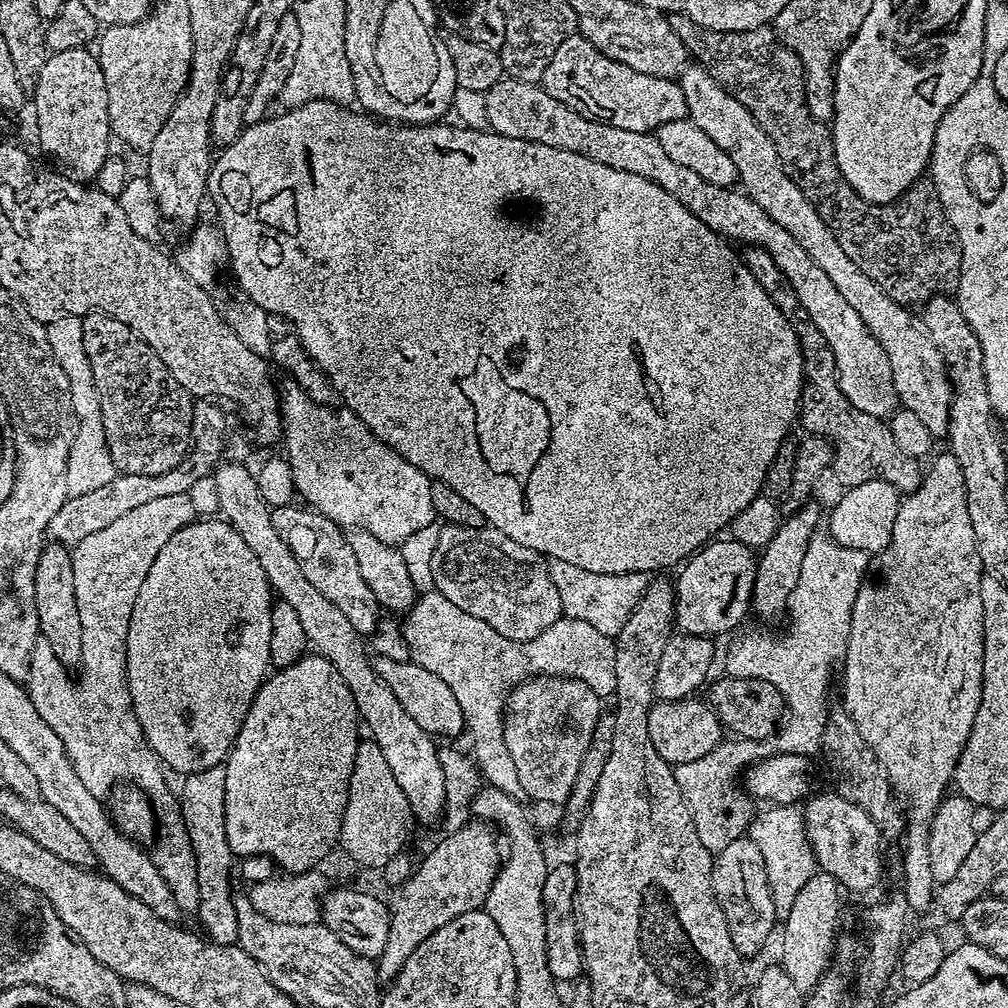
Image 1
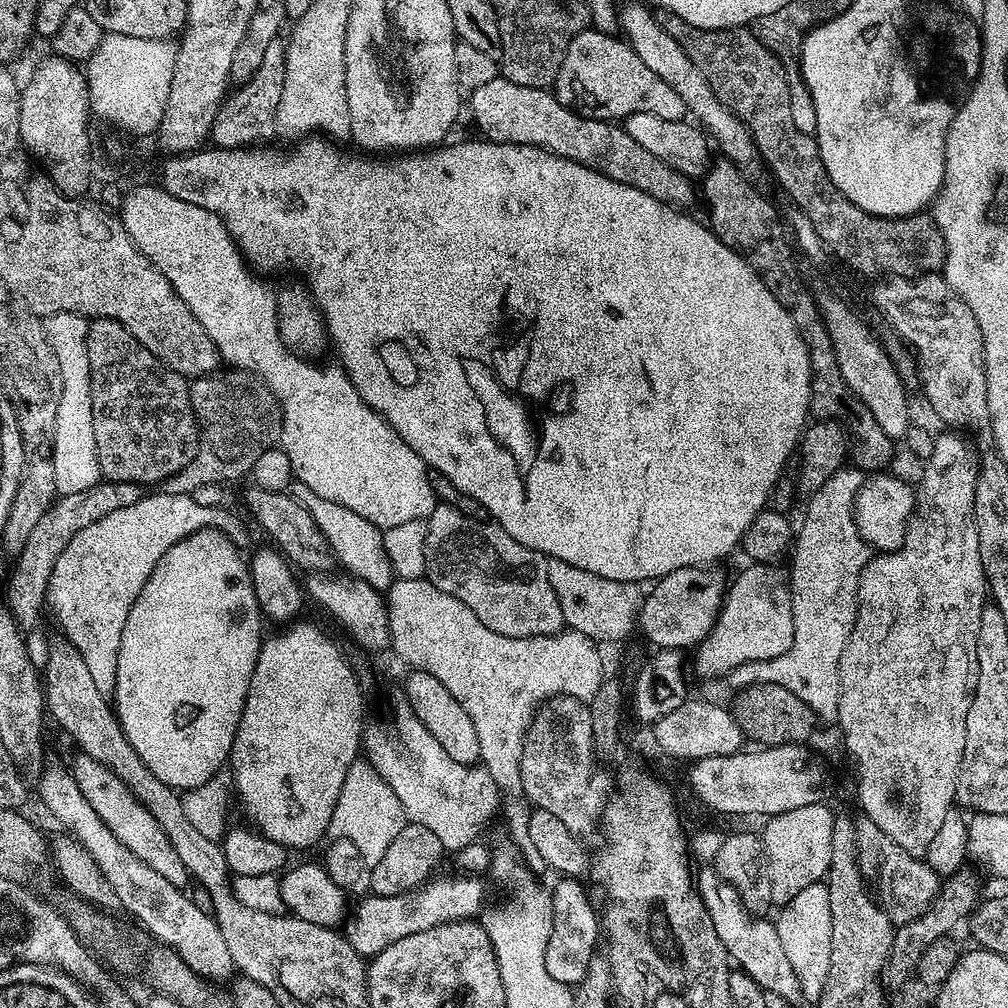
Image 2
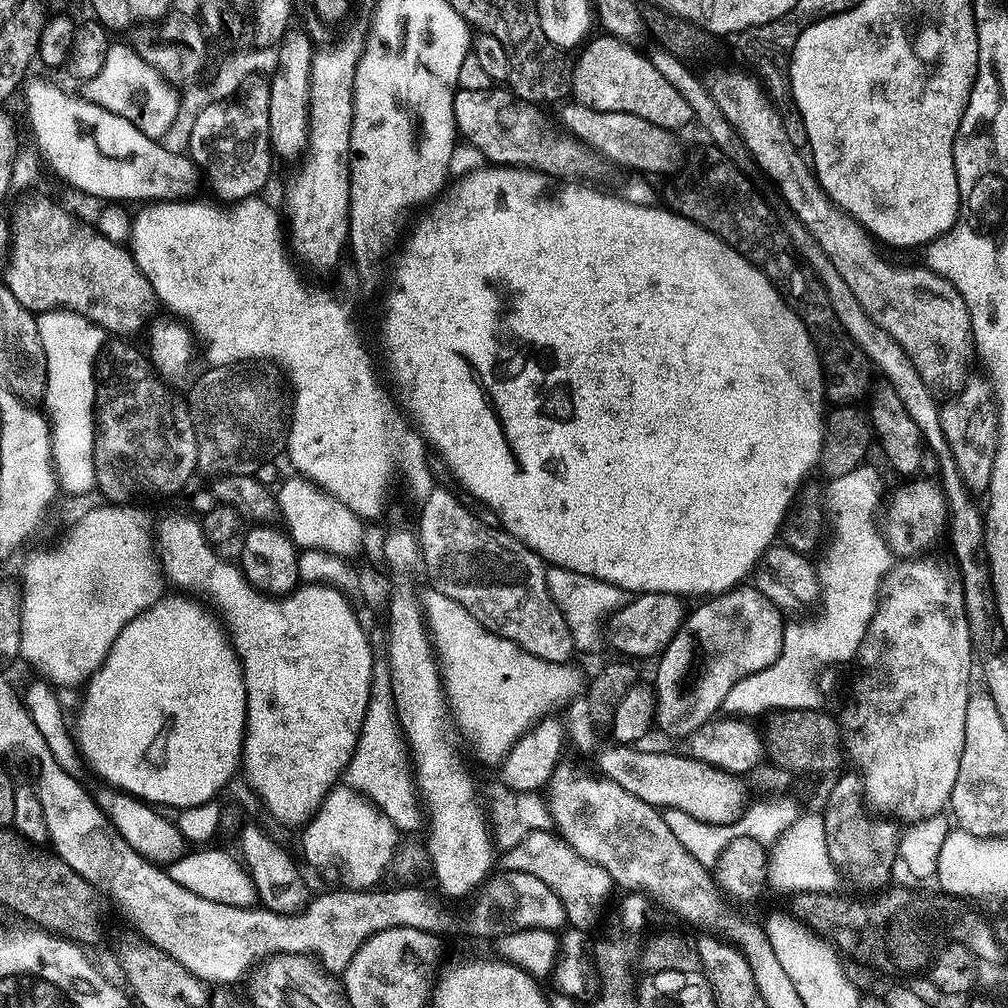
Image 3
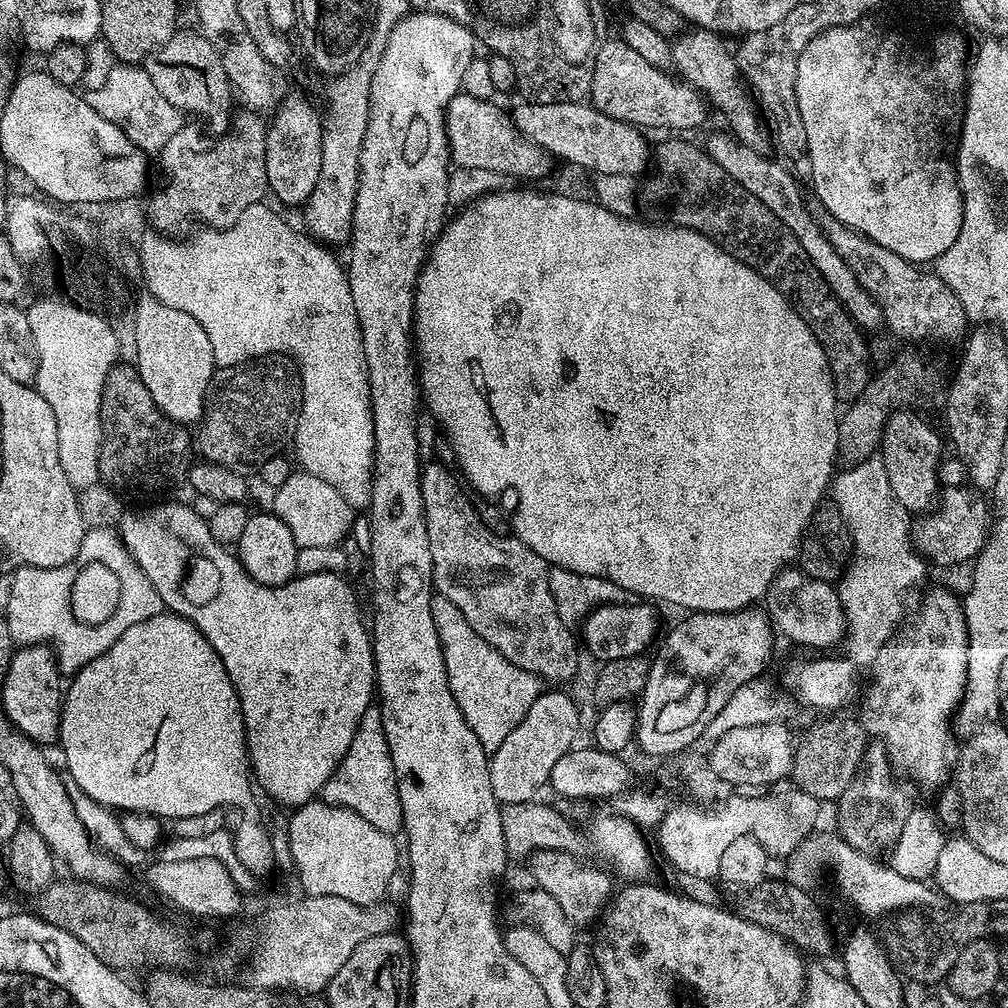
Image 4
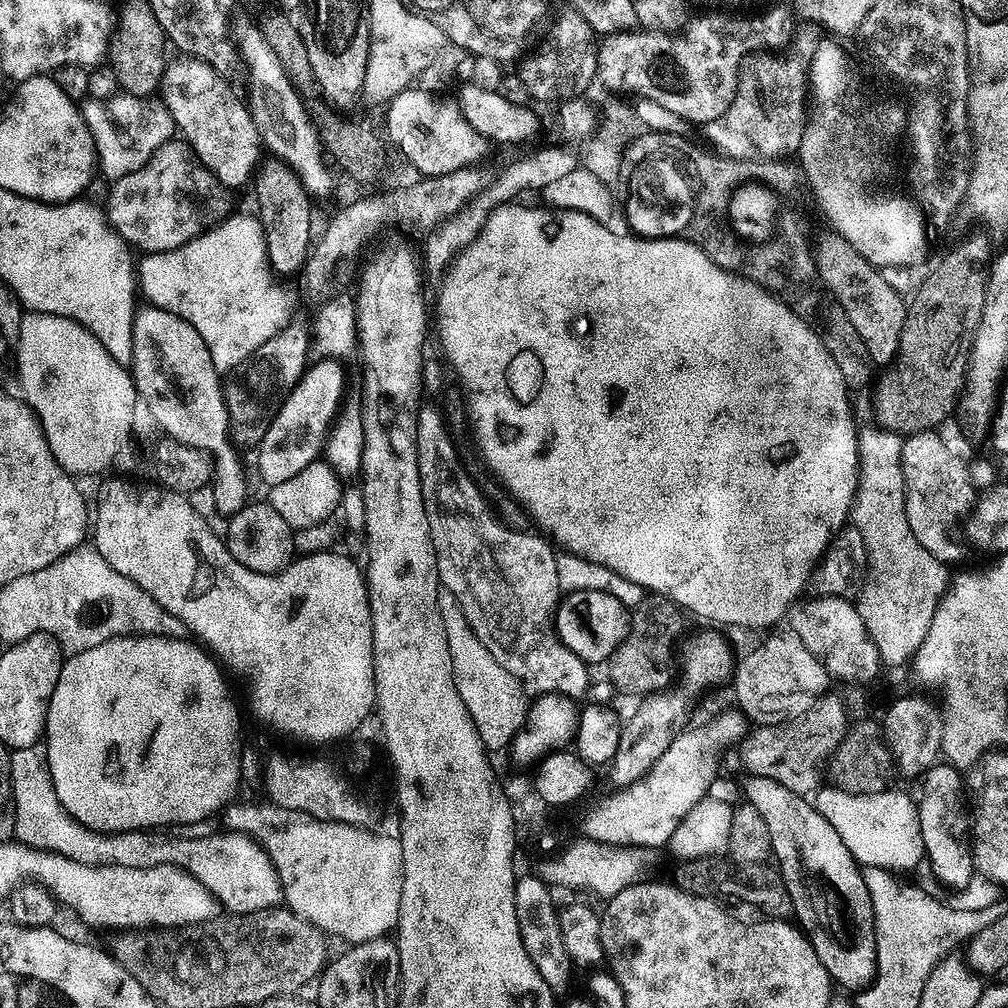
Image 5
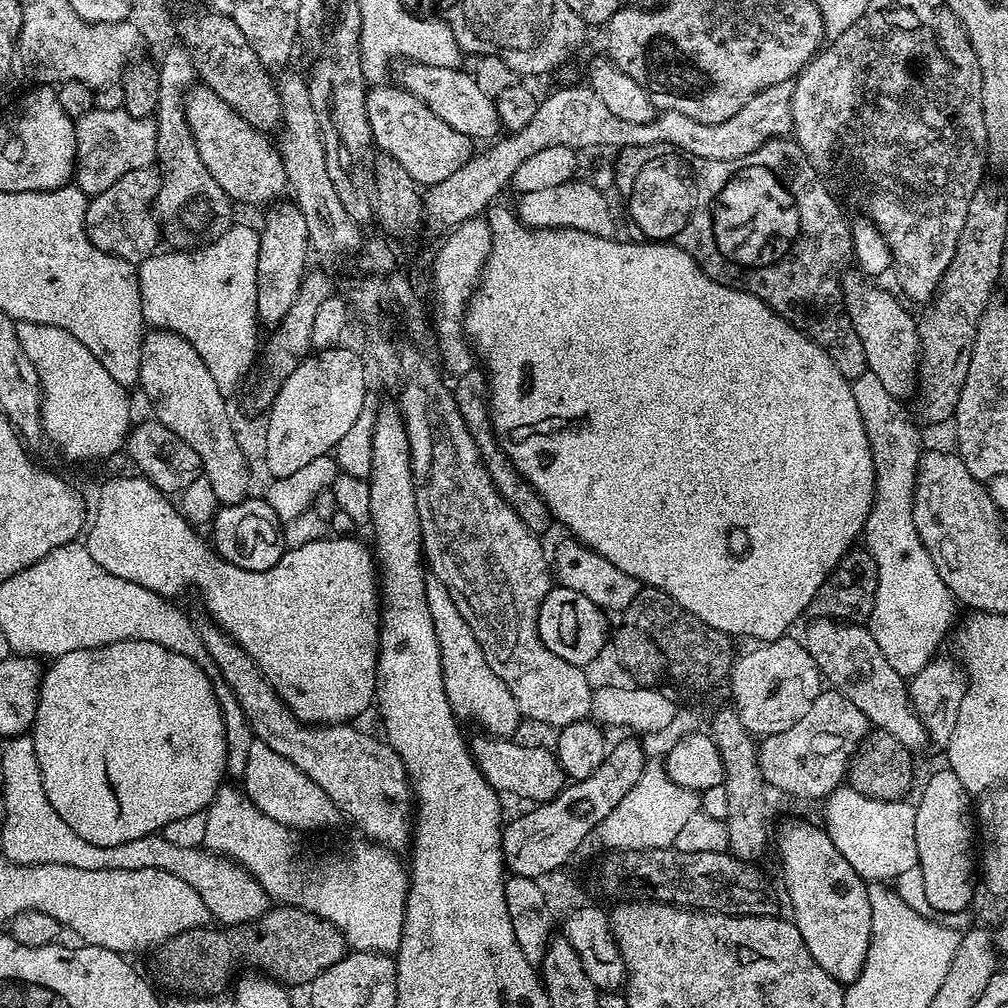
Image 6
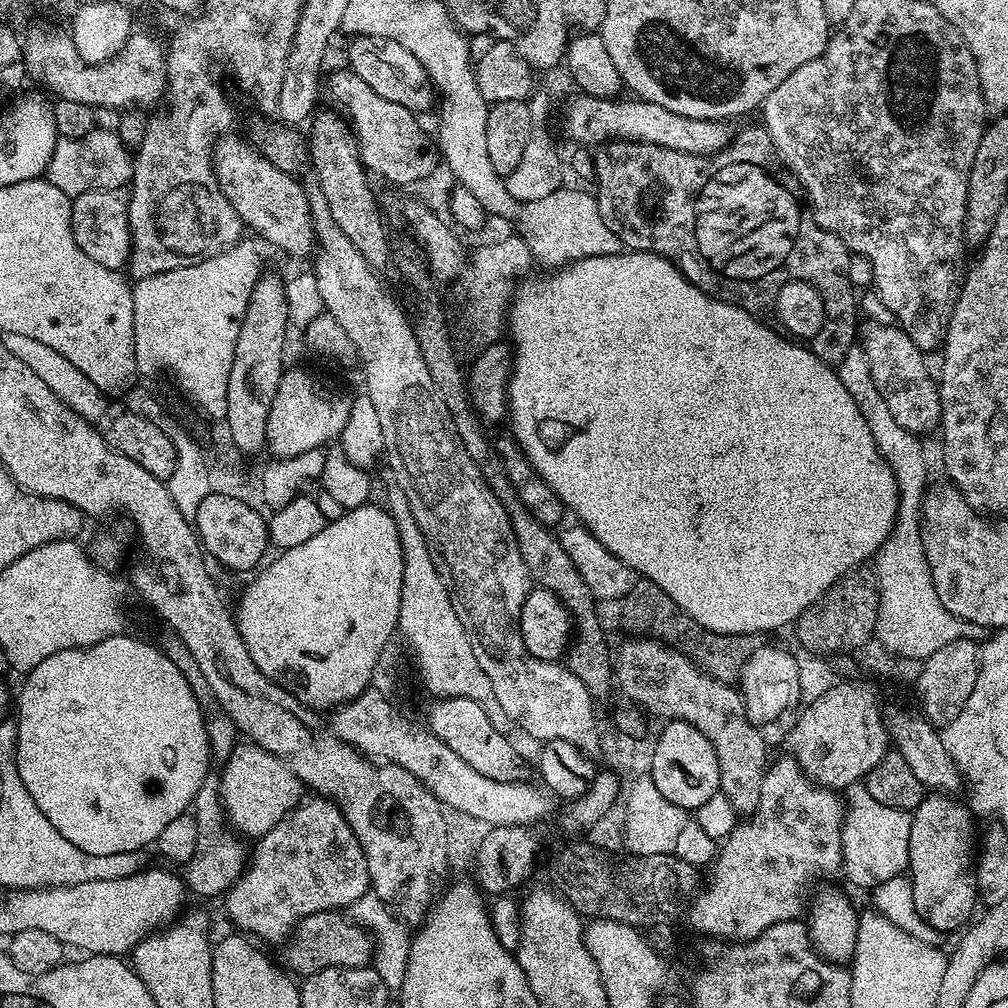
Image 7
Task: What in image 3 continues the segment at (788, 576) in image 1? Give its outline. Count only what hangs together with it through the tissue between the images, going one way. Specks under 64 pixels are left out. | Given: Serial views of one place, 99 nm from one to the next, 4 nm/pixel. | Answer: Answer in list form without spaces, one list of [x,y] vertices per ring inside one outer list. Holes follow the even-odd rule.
[[[737,586],[727,592],[705,599],[696,609],[687,613],[678,634],[664,647],[658,657],[660,665],[656,668],[654,691],[656,694],[656,714],[658,728],[668,736],[691,735],[695,728],[700,728],[713,719],[723,709],[726,694],[742,679],[755,672],[766,670],[780,656],[786,620],[780,617],[776,604],[764,592],[756,588]]]

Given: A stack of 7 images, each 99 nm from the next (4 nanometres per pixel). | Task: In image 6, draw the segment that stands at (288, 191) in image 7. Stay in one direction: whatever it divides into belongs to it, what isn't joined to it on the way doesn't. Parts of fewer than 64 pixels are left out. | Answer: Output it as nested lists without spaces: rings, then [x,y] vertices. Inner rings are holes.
[[[193,86],[183,93],[182,103],[184,105],[184,117],[190,126],[190,134],[194,138],[194,146],[198,146],[198,158],[202,158],[202,166],[206,166],[206,170],[210,170],[210,178],[214,178],[214,182],[218,182],[218,186],[222,186],[222,190],[228,199],[240,204],[264,204],[268,206],[273,203],[274,198],[280,198],[285,195],[288,188],[288,179],[286,178],[286,170],[282,166],[282,158],[280,157],[280,149],[275,143],[272,144],[265,133],[260,132],[257,128],[252,128],[244,118],[242,118],[234,110],[230,110],[230,106],[226,106],[226,102],[222,102],[222,98],[218,98],[218,94],[214,94],[214,90],[203,86]]]

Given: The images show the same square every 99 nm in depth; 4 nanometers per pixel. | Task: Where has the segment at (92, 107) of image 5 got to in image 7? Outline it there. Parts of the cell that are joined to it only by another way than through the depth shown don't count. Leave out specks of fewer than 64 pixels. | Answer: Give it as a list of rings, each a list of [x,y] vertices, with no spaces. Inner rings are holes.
[[[94,130],[82,138],[57,139],[56,149],[48,163],[46,179],[71,198],[90,190],[124,188],[131,181],[133,153],[120,141],[119,131]]]

